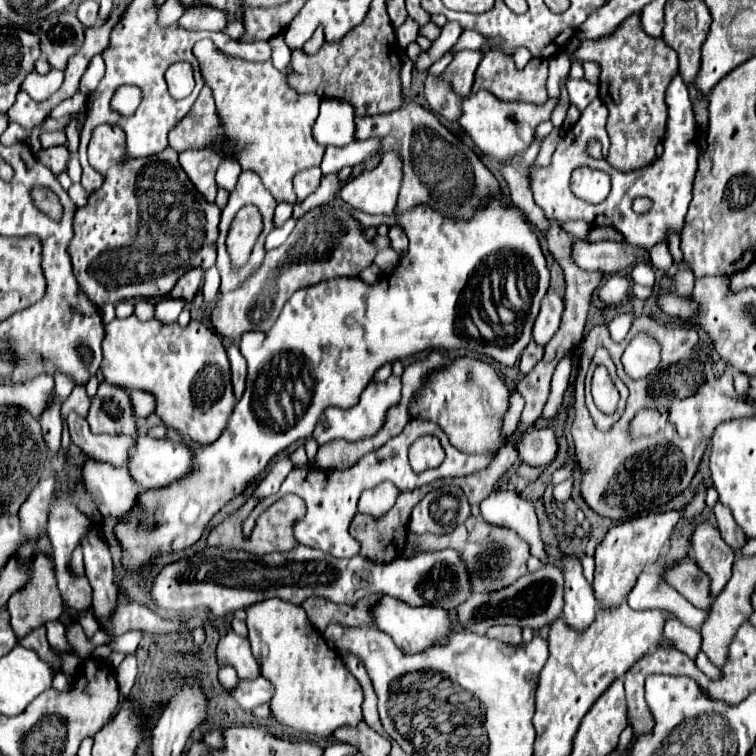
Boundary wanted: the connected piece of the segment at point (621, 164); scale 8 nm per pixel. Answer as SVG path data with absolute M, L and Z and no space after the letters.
M639 13L629 17L613 37L605 41L581 41L573 57L579 61L593 61L601 67L599 97L609 109L607 131L611 139L611 149L607 161L619 171L633 171L649 165L655 159L655 147L665 135L667 123L667 103L665 91L671 79L679 73L677 53L661 43L661 39L651 39L643 33L639 25Z

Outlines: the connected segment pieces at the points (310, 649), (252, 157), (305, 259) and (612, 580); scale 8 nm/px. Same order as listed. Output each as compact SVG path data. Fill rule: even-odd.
M269 599L247 609L247 627L253 655L261 663L261 675L275 685L271 715L297 731L329 737L339 727L353 727L363 721L363 689L343 659L327 647L323 635L313 629L299 605Z
M209 39L199 41L193 55L199 61L205 85L213 91L231 147L243 149L233 157L243 169L251 169L261 175L263 185L271 191L277 203L295 205L297 195L292 186L293 175L301 169L321 165L325 153L325 145L319 145L311 133L319 115L319 101L315 101L315 93L299 95L287 85L285 77L271 61L251 63L239 57L229 57Z
M323 205L309 211L297 221L287 241L265 255L265 261L251 277L247 277L235 291L221 295L211 311L211 323L217 333L237 341L247 331L269 331L283 305L297 289L309 287L311 281L319 283L341 275L359 275L373 263L379 249L391 247L387 236L377 234L369 242L359 229L361 227L353 221L353 217L337 205Z
M663 511L663 513L640 513L619 525L613 525L605 539L595 549L595 597L601 607L613 607L625 601L625 593L635 585L637 575L643 571L647 563L657 561L669 537L673 535L677 523L681 521L679 511Z

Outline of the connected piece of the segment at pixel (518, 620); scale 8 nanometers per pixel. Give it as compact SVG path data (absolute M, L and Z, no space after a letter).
M551 565L541 567L535 573L525 573L505 589L493 593L473 593L463 605L457 607L455 619L461 625L461 629L477 635L485 635L485 631L493 625L519 625L539 629L543 625L551 625L551 621L561 615L561 605L563 605L561 569Z

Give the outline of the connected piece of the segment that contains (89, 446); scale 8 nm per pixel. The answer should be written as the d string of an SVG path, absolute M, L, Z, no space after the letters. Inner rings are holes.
M77 413L67 415L67 427L69 427L71 441L91 459L109 461L109 463L121 467L127 461L129 449L133 449L133 437L95 435L95 433L91 433L85 417L81 417Z

